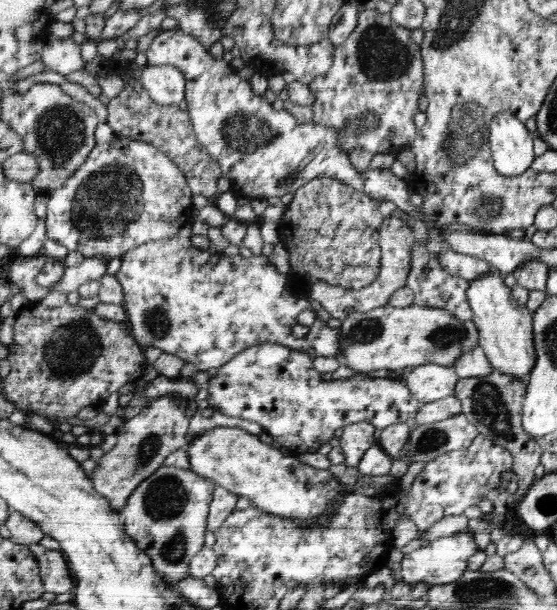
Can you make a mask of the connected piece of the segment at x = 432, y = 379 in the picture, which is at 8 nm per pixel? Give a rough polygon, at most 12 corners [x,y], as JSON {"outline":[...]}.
{"outline":[[451,366],[408,369],[403,382],[423,405],[454,396]]}

